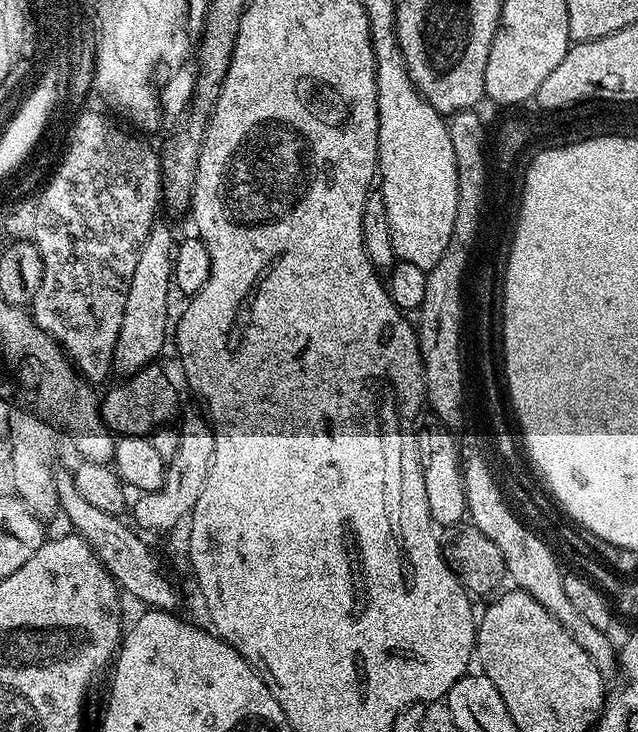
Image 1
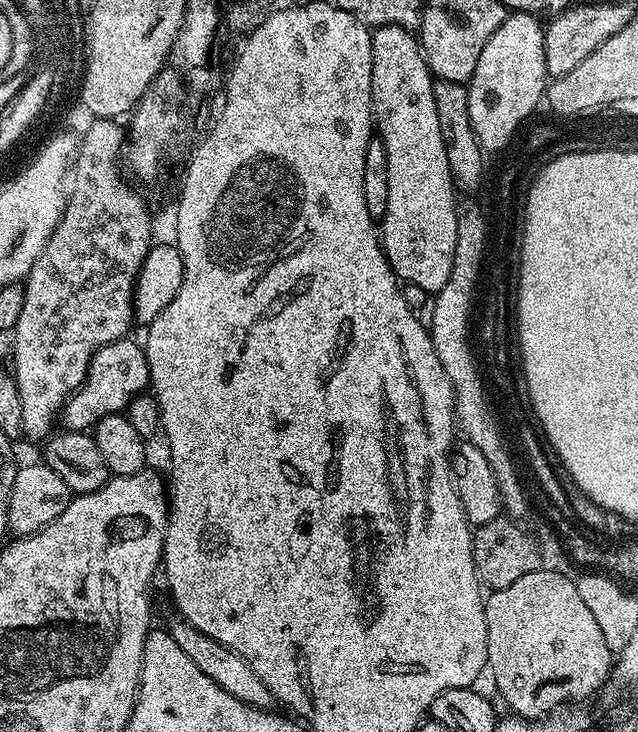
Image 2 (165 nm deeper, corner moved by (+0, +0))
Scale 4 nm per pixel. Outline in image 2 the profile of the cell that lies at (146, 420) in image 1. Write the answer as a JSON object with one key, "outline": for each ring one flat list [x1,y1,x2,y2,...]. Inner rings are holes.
{"outline":[[132,338,115,340,99,348,92,355,88,367,88,377,83,384,68,397,62,409,63,427,70,432,91,429,102,418,123,413,128,404,149,387,148,363,143,347]]}

